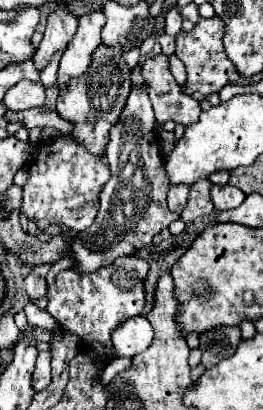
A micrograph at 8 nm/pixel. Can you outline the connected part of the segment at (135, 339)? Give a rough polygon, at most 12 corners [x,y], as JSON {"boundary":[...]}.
{"boundary":[[143,315],[113,331],[119,357],[143,353],[155,333]]}

